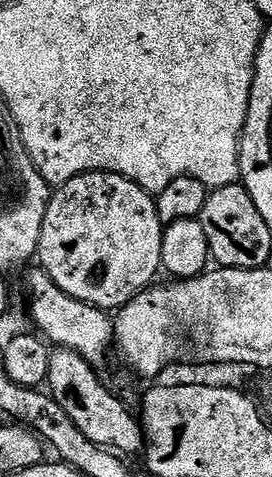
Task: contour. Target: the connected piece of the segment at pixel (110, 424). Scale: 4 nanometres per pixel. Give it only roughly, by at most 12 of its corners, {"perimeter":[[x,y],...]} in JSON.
{"perimeter":[[51,350],[48,394],[88,441],[141,456],[141,422],[80,353]]}

